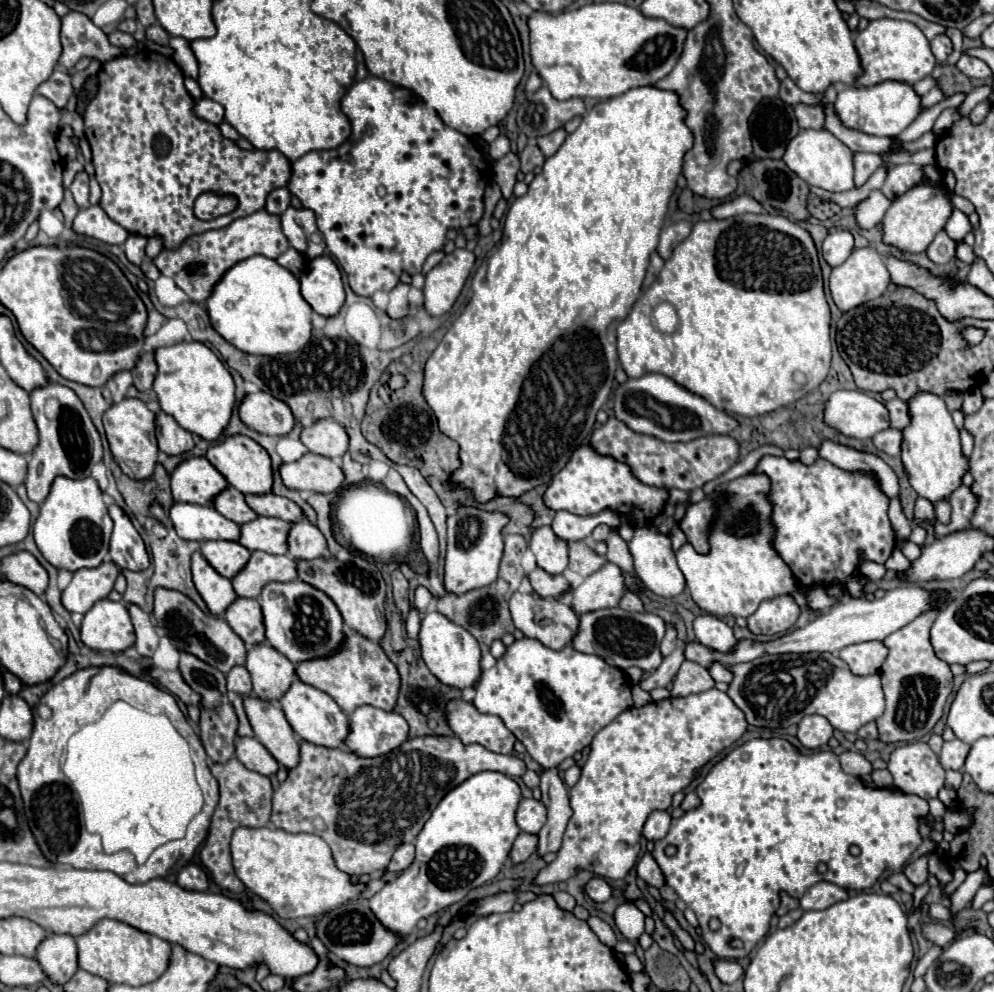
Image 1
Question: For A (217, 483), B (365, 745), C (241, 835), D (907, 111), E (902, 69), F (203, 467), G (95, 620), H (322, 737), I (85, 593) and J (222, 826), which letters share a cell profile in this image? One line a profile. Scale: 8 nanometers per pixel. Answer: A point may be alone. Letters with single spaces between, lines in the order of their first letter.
A F
B
C
D
E
G
H
I
J

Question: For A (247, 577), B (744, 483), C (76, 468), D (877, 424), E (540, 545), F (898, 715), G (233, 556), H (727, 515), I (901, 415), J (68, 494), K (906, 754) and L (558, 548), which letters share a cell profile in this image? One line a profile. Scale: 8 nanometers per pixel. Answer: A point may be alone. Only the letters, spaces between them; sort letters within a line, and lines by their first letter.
A
B H
C
D
E L
F
G
I
J
K

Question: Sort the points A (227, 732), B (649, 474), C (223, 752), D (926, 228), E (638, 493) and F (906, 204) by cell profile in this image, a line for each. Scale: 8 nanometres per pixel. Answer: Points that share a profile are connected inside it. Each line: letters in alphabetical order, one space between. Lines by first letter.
A C
B
D F
E

